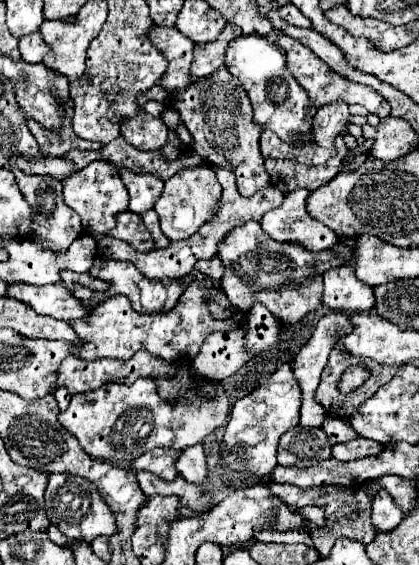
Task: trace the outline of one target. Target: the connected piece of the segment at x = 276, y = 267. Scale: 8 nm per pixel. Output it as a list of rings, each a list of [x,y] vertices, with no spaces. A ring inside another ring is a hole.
[[[246,222],[232,228],[218,244],[218,256],[226,266],[222,276],[222,288],[226,298],[238,308],[252,308],[254,302],[262,302],[280,322],[296,324],[306,314],[316,310],[322,302],[322,278],[314,272],[316,262],[328,262],[334,252],[350,258],[350,248],[336,244],[332,250],[310,252],[298,244],[274,242],[260,226],[260,222]]]

